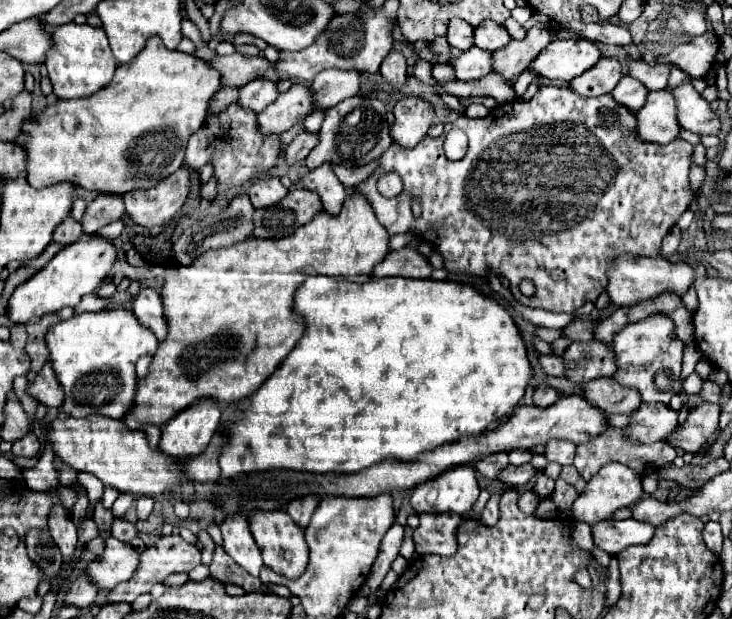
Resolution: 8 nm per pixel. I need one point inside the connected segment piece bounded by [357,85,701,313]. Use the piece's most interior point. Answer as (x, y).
(553, 190)

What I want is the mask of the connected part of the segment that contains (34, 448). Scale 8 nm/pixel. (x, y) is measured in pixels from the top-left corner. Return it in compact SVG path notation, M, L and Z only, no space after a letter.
M29 429L29 433L21 439L21 441L15 441L13 445L13 455L21 455L21 457L33 457L41 451L41 441L37 439L37 435Z

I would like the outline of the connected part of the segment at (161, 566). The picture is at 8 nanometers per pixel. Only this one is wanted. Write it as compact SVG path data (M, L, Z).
M167 535L167 537L161 537L157 541L157 545L149 545L143 553L141 553L141 563L135 571L135 575L127 581L127 583L121 583L119 587L111 589L109 593L109 601L113 603L133 603L141 593L149 593L151 587L157 583L157 581L165 581L167 575L171 573L189 573L191 569L195 569L197 565L201 563L201 551L199 547L183 541L179 535Z

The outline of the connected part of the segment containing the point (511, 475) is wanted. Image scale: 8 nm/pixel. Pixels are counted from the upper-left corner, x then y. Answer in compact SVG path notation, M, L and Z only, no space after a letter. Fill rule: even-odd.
M525 463L525 465L519 465L519 467L515 467L515 465L505 467L501 471L499 479L507 485L525 485L535 475L537 475L537 469L531 463Z

